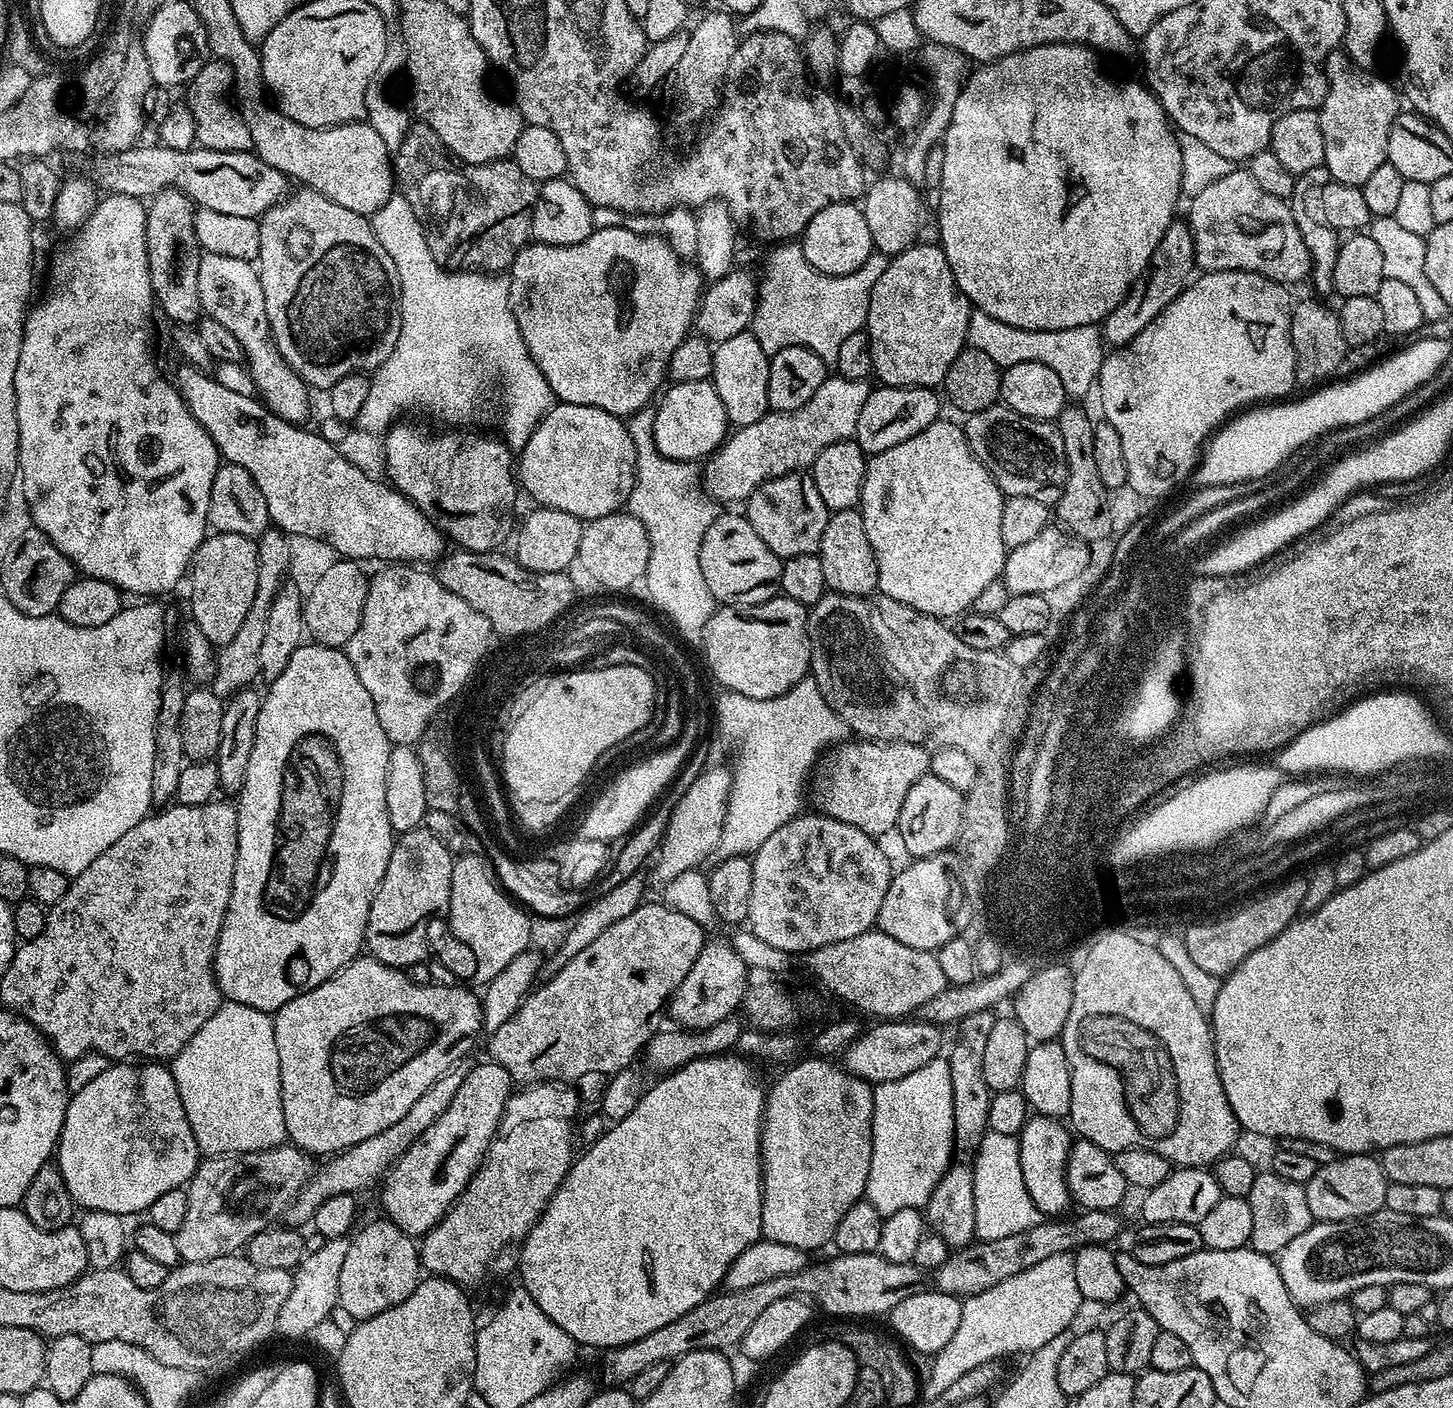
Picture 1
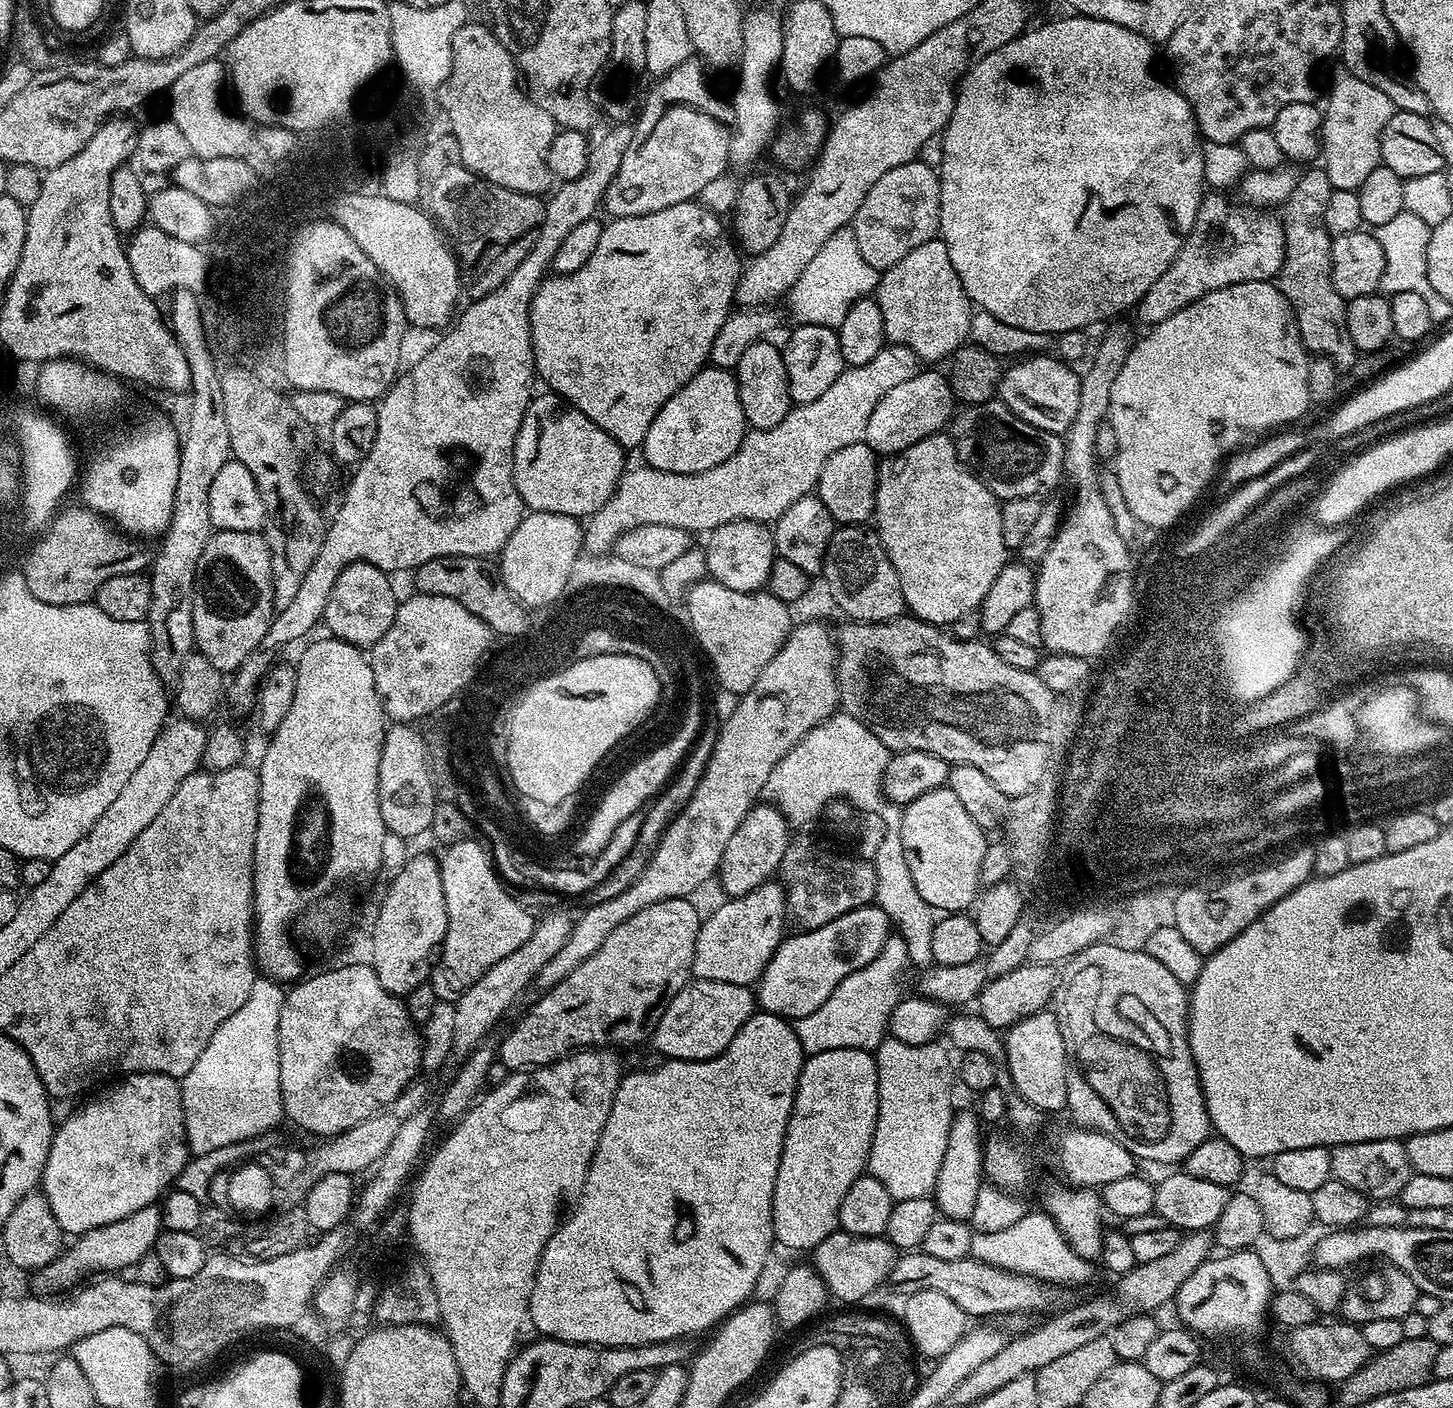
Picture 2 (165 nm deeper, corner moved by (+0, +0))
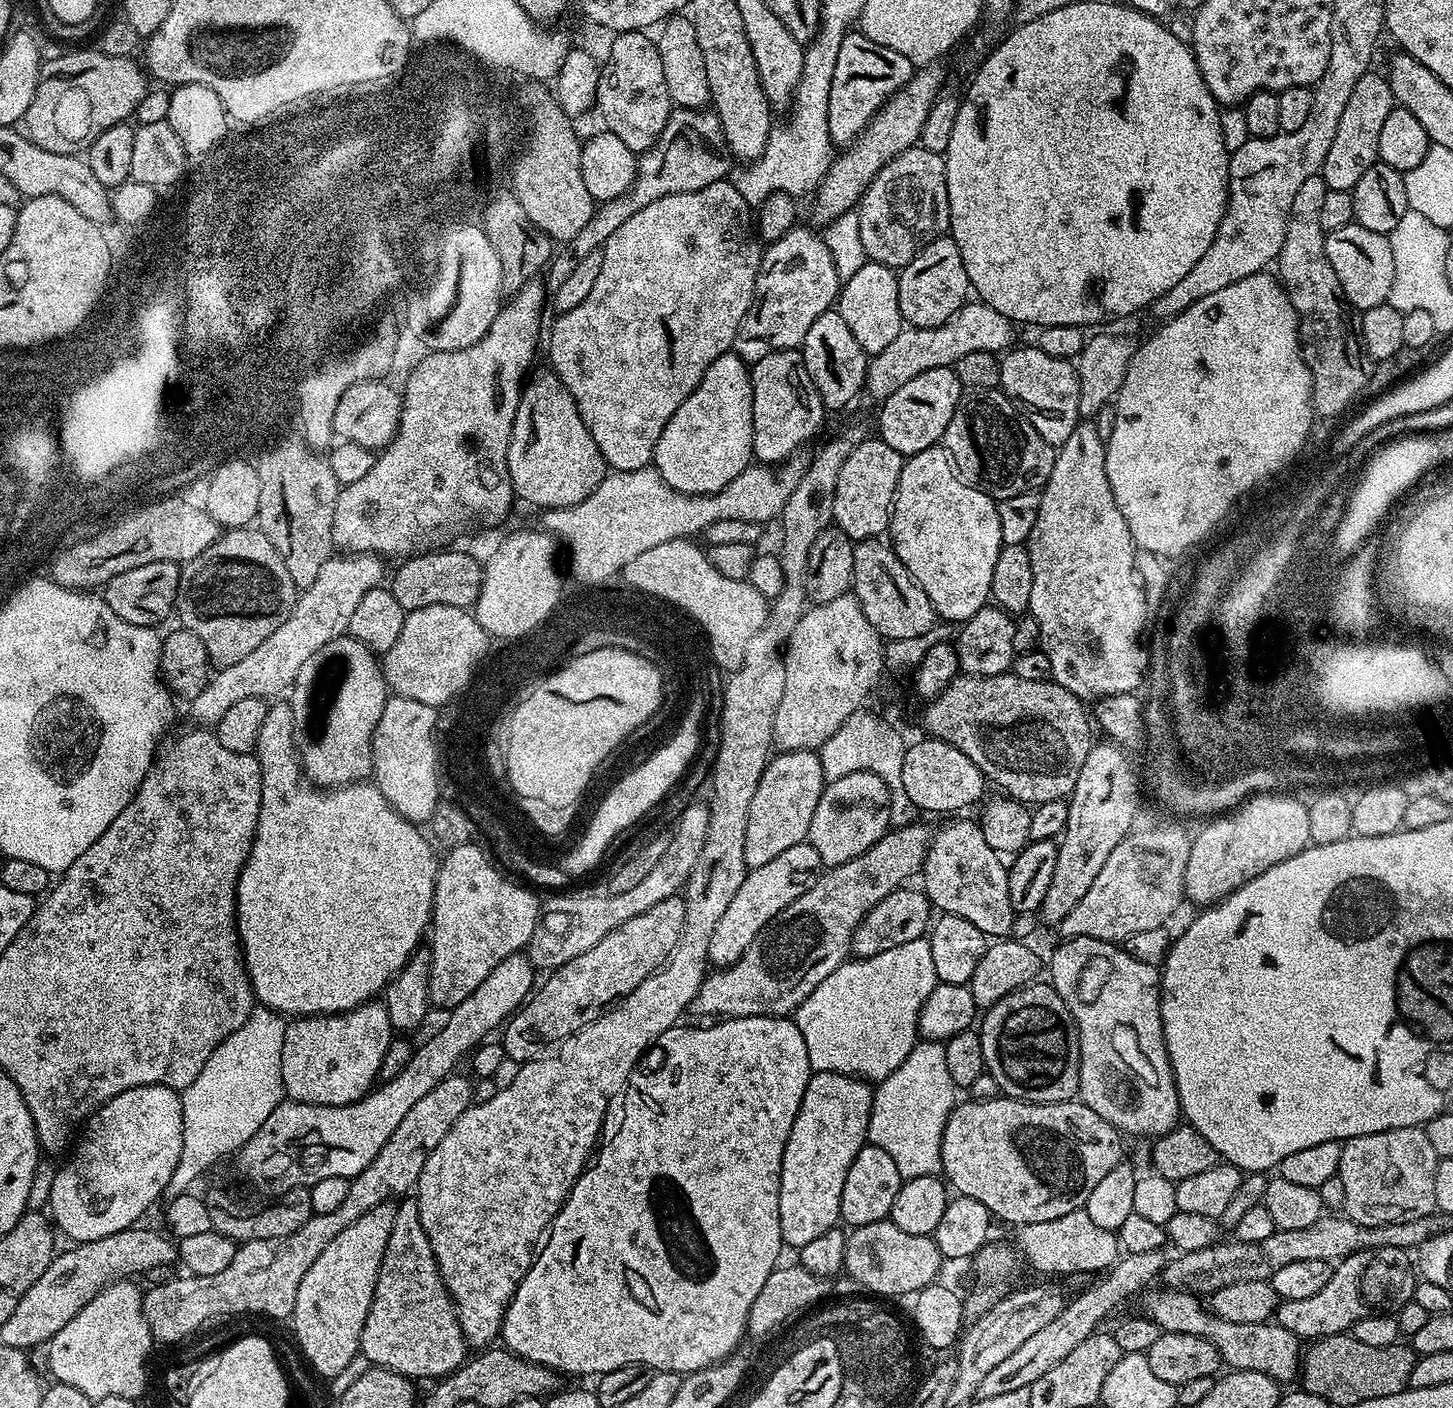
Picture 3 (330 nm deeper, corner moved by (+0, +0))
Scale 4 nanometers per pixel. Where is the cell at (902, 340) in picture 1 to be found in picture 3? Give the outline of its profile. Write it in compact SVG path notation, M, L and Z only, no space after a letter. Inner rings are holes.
M948 234L927 244L906 267L899 269L898 275L898 306L902 310L905 325L914 328L942 326L958 309L964 307L970 296L962 254Z

